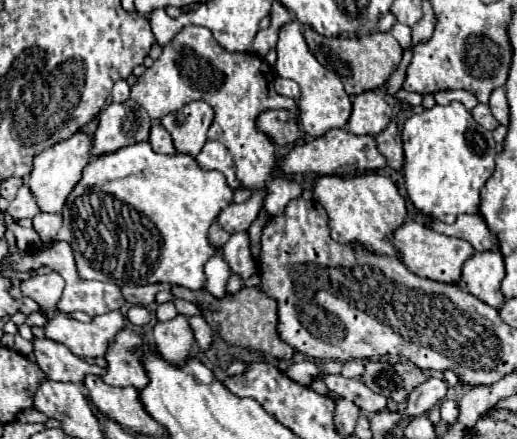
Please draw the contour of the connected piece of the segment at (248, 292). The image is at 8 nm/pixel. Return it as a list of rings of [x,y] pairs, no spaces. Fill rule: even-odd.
[[[174,285],[172,287],[172,295],[178,297],[178,299],[186,299],[190,303],[196,303],[196,305],[198,305],[198,299],[200,299],[202,317],[208,321],[212,331],[220,339],[224,339],[226,343],[240,345],[240,347],[254,349],[254,351],[260,349],[262,353],[282,355],[282,359],[292,359],[294,349],[278,337],[278,309],[276,309],[276,301],[270,295],[266,295],[260,287],[244,287],[234,297],[226,295],[224,299],[216,299],[216,323],[214,323],[214,297],[208,291],[204,291],[204,289],[190,291],[190,289]],[[274,335],[276,335],[276,343],[274,343]]]

